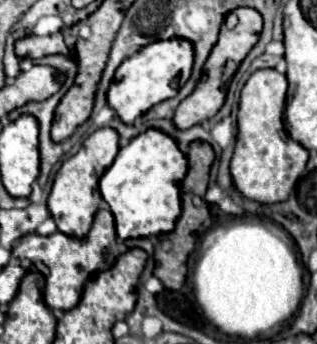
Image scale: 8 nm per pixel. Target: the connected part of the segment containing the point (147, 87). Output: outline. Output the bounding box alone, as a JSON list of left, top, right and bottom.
[107,38,193,124]

